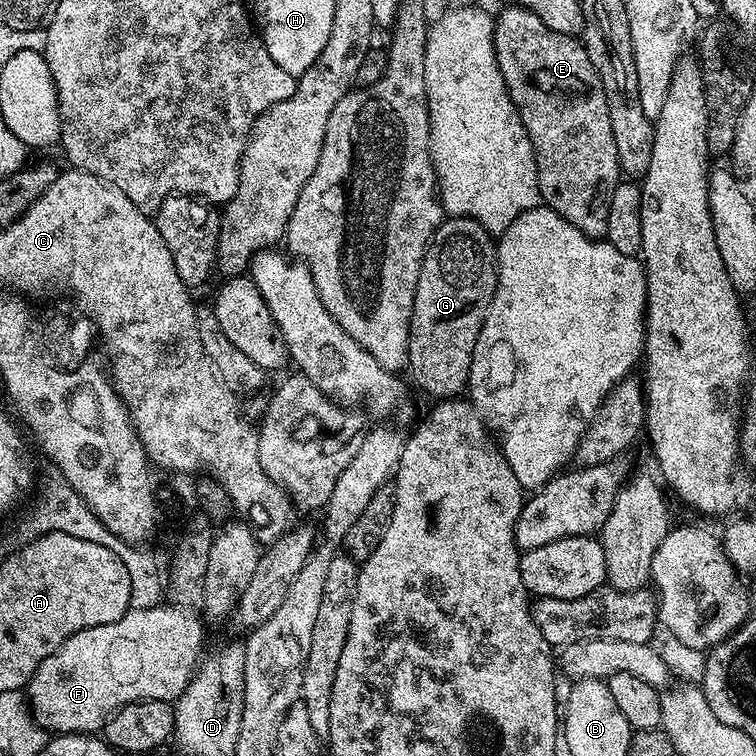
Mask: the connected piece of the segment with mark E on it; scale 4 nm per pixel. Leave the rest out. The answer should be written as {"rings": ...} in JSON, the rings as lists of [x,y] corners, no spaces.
{"rings":[[[513,6],[504,8],[495,17],[494,50],[498,66],[508,87],[514,106],[520,111],[522,122],[528,131],[532,149],[536,155],[536,173],[541,201],[553,208],[570,226],[578,226],[582,234],[593,238],[604,238],[608,234],[610,198],[621,183],[622,173],[618,162],[618,150],[614,146],[614,130],[610,130],[610,110],[606,110],[606,94],[586,54],[583,43],[575,36],[558,34],[550,30],[530,10]]]}

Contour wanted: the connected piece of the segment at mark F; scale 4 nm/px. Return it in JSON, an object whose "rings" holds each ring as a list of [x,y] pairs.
{"rings":[[[162,602],[150,610],[129,608],[118,622],[83,628],[66,638],[37,666],[26,685],[26,700],[36,723],[45,730],[53,728],[51,731],[56,734],[96,734],[103,729],[112,713],[136,700],[179,700],[205,651],[204,624],[200,621],[201,613],[197,612],[191,607],[171,602]]]}

